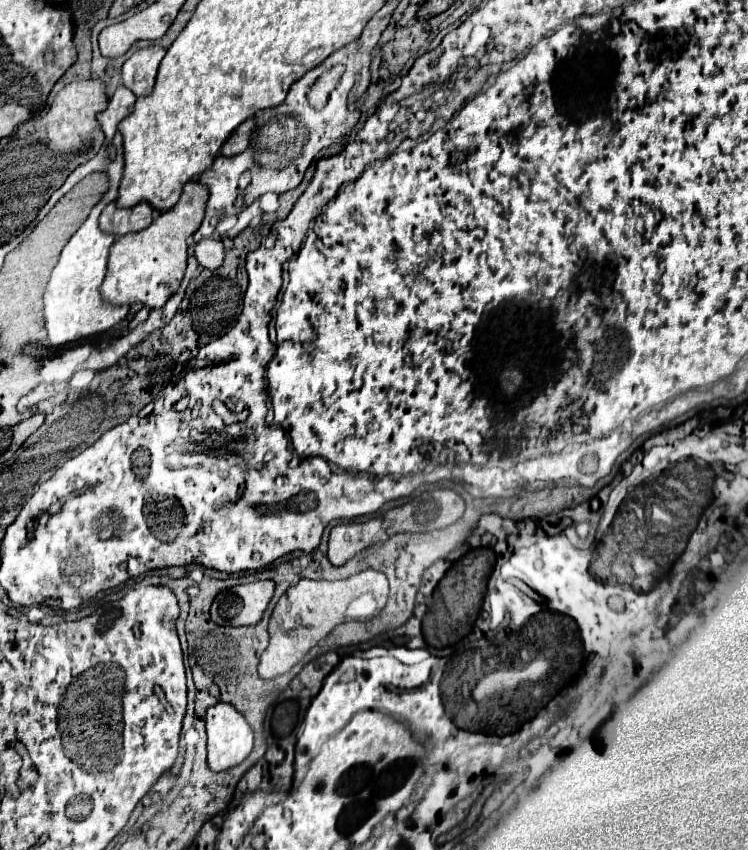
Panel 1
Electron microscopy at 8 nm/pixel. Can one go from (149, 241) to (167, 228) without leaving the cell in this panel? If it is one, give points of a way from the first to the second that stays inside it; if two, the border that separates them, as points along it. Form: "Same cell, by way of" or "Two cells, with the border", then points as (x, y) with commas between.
Same cell, by way of (157, 234)

